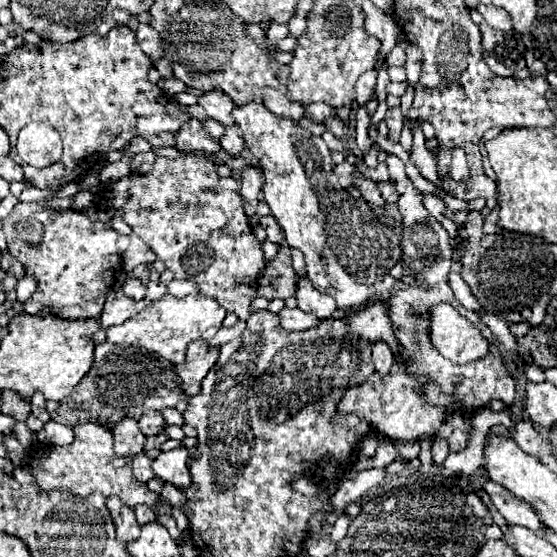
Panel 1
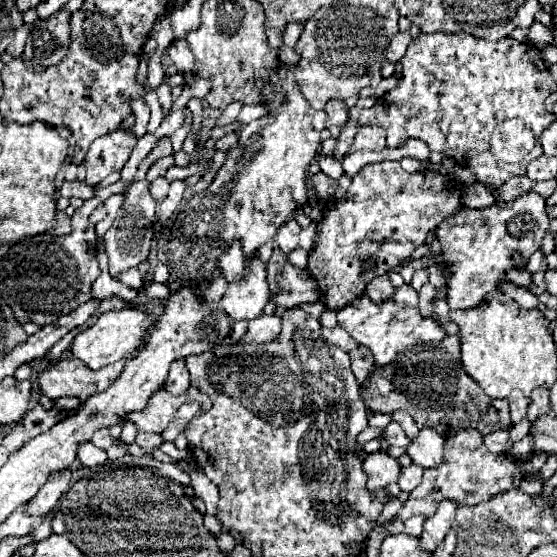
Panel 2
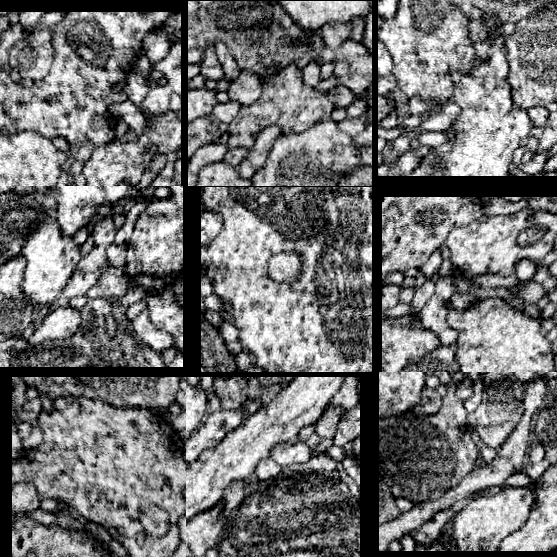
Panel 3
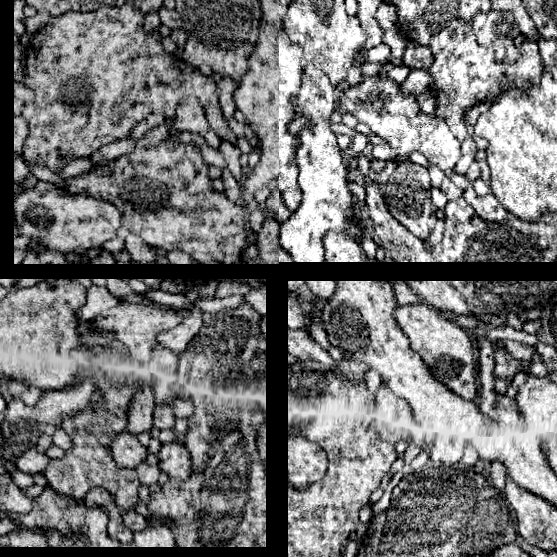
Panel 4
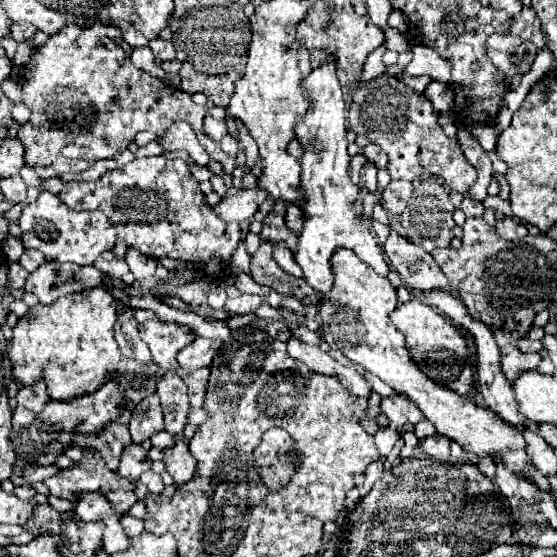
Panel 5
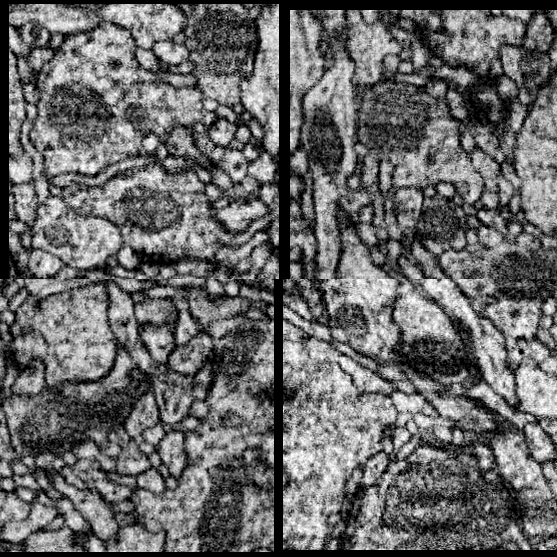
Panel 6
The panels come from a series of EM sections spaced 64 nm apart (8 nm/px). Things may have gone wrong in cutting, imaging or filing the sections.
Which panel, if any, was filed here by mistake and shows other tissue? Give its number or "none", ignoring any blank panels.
none

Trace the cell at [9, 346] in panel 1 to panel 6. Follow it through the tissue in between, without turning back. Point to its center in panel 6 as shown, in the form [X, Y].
[70, 333]

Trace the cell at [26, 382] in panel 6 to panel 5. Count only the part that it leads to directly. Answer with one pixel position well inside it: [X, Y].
[34, 398]

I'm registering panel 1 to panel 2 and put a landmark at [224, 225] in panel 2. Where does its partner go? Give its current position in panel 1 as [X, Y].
[330, 228]

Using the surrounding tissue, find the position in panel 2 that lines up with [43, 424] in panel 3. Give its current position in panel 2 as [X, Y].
[407, 62]

